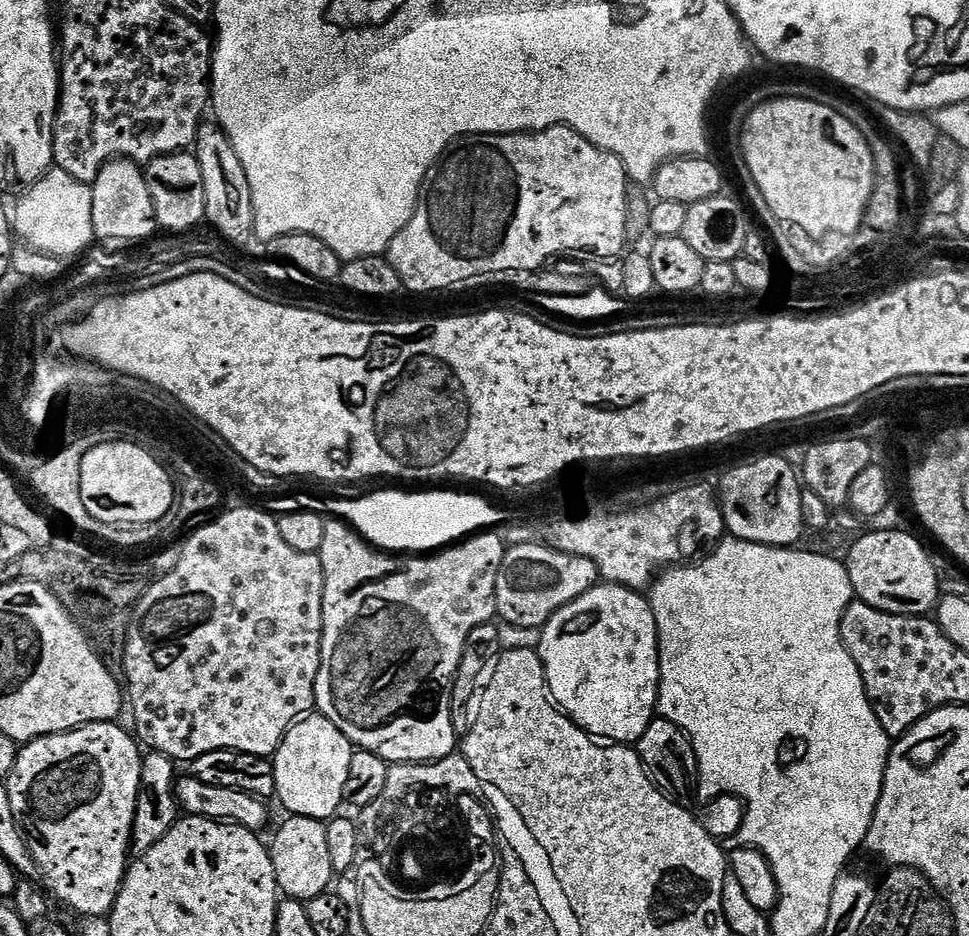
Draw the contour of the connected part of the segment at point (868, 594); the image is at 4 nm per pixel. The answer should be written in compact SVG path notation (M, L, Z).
M868 532L851 541L846 557L846 567L850 574L852 591L859 599L865 600L883 612L899 616L927 617L941 599L941 577L936 576L936 568L928 557L928 552L908 532Z

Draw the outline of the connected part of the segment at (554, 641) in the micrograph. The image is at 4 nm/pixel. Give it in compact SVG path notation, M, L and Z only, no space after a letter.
M597 583L596 587L590 589L586 594L582 594L574 602L570 602L565 608L552 615L540 633L540 646L538 649L540 661L544 664L544 677L548 683L548 695L552 697L556 707L565 716L570 717L589 736L599 738L604 742L625 746L635 745L636 741L642 738L642 734L646 734L646 726L650 726L650 722L657 715L658 697L660 695L660 639L654 622L652 605L645 597L643 600L640 596L643 595L639 591L623 588L620 584Z

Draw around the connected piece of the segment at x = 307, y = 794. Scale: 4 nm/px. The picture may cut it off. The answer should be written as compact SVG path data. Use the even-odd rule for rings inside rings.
M309 714L293 724L284 736L272 760L276 779L275 799L285 808L285 813L314 818L327 822L341 811L344 804L346 777L350 775L350 758L354 746L330 722L330 718Z

